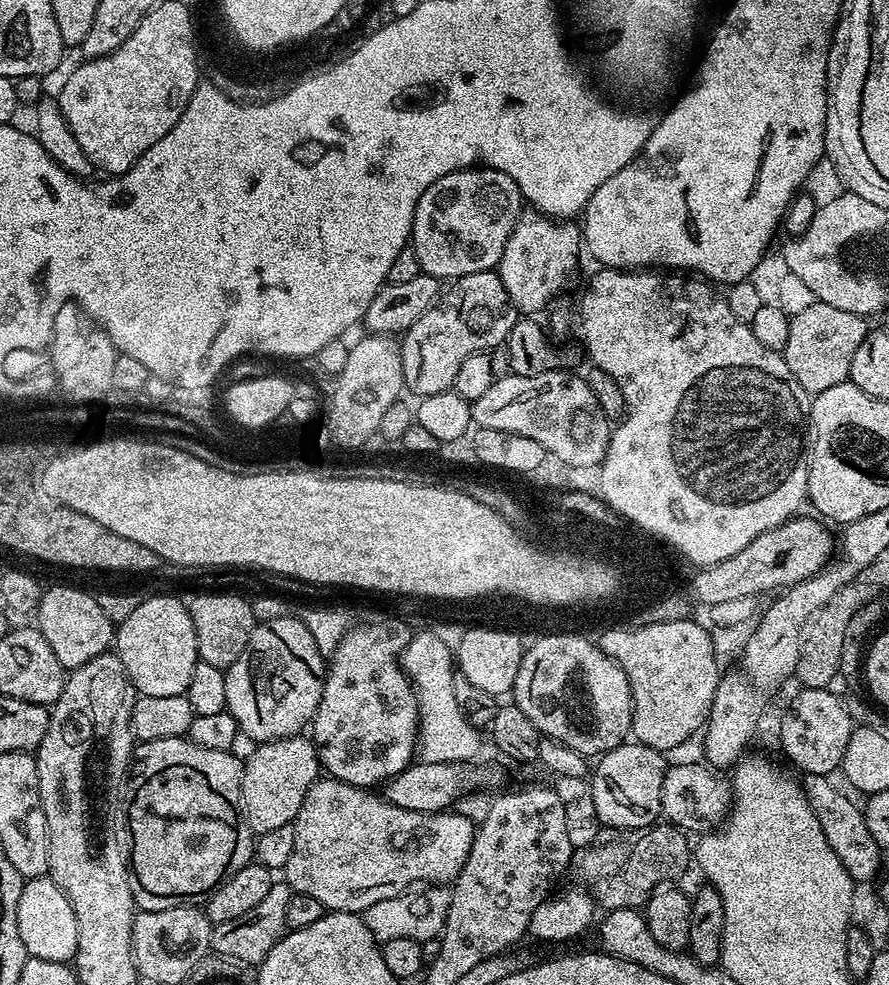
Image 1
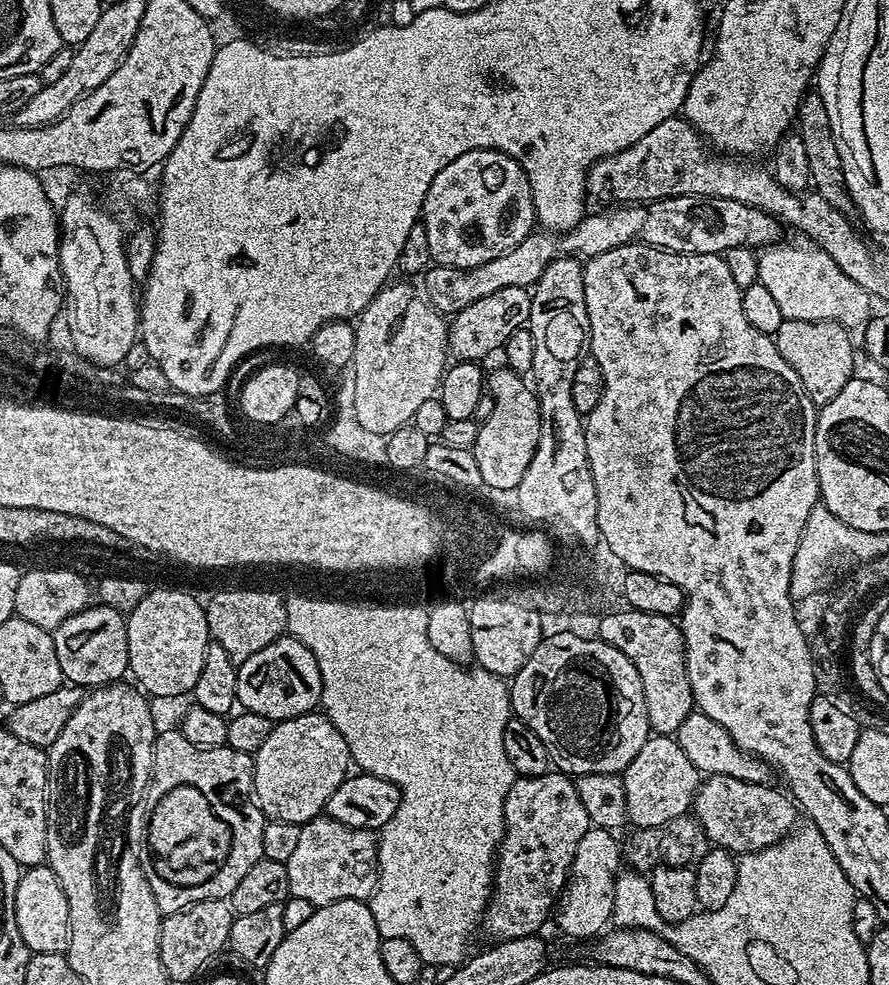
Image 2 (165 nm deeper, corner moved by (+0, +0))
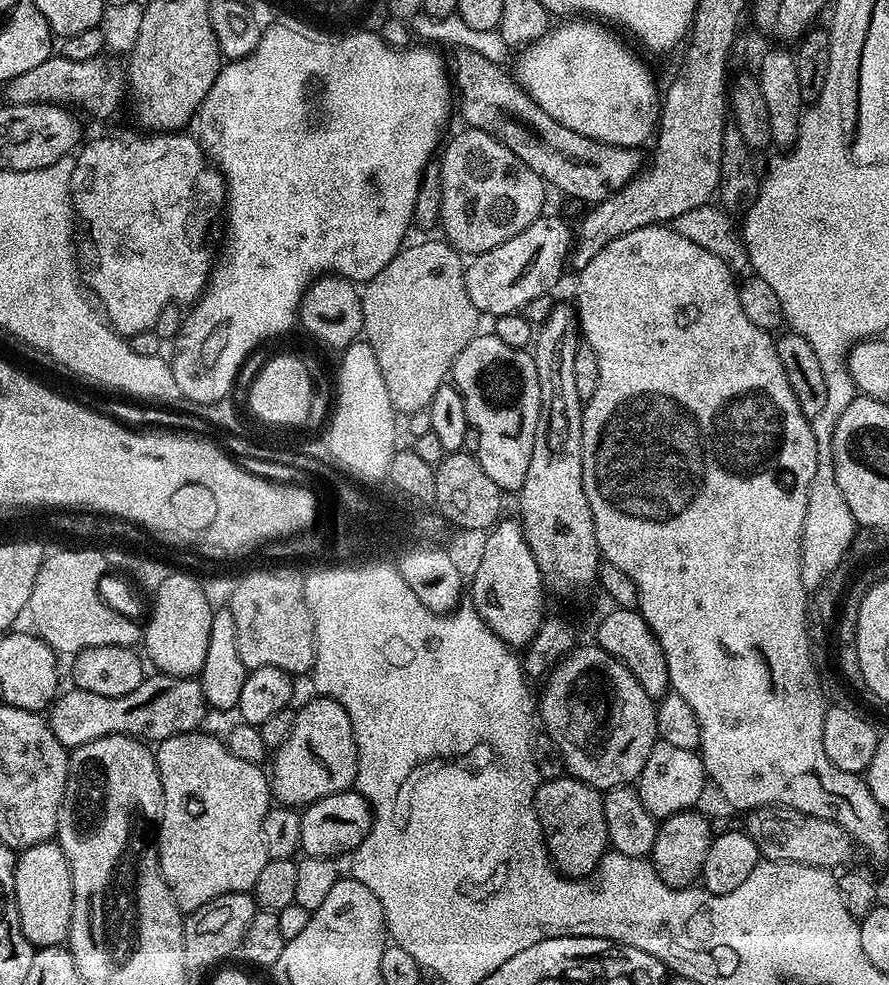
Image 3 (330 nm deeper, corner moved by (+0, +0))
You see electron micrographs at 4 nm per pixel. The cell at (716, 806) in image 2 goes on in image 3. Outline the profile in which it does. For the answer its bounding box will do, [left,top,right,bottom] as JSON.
[744,805,858,870]

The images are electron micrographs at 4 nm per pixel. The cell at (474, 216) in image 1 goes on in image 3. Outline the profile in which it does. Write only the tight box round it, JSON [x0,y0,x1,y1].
[438,127,546,258]

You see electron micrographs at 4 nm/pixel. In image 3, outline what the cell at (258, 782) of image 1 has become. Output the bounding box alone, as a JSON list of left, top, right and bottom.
[270,695,358,806]

